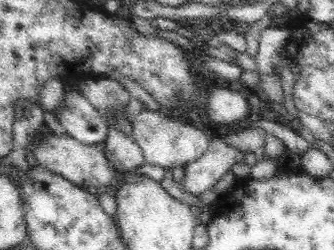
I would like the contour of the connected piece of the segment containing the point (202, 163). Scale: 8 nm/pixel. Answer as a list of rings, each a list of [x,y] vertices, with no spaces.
[[[210,137],[208,149],[186,164],[183,187],[192,196],[206,194],[231,170],[234,163],[245,163],[244,159],[243,152],[230,147],[223,138]]]

